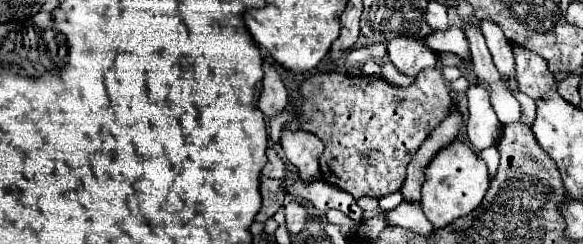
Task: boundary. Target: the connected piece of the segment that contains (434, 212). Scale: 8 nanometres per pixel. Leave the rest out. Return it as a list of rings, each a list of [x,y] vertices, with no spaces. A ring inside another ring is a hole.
[[[455,138],[449,146],[441,148],[433,156],[429,166],[425,168],[421,208],[427,216],[427,220],[435,228],[443,228],[443,226],[447,226],[447,222],[451,222],[459,216],[465,216],[475,206],[479,206],[487,188],[489,188],[487,164],[479,158],[479,154],[467,142]]]

